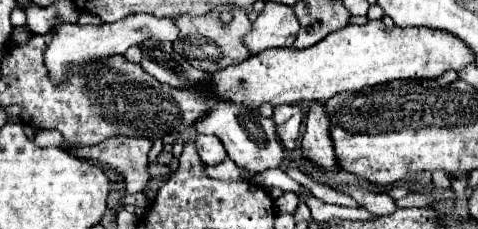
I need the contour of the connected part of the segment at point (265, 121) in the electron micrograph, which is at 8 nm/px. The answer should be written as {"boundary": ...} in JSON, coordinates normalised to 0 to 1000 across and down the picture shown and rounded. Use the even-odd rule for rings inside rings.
{"boundary":[[[437,428],[437,489],[408,524],[404,559],[416,585],[450,585],[471,655],[475,681],[504,734],[517,734],[533,760],[559,742],[559,734],[579,734],[592,699],[592,638],[579,611],[575,585],[575,541],[567,515],[554,515],[538,472],[521,472],[513,454],[496,454],[496,445],[475,445],[475,437],[454,437],[454,428]]]}

